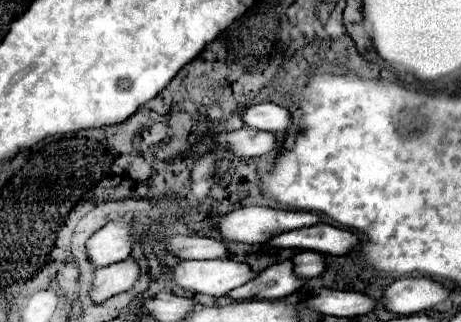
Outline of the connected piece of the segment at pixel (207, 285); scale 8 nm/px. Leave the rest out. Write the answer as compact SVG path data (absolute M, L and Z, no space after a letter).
M213 259L213 261L181 261L175 267L175 283L193 293L207 293L213 297L223 297L231 289L241 287L249 279L255 279L259 271L251 269L247 263L233 259Z

